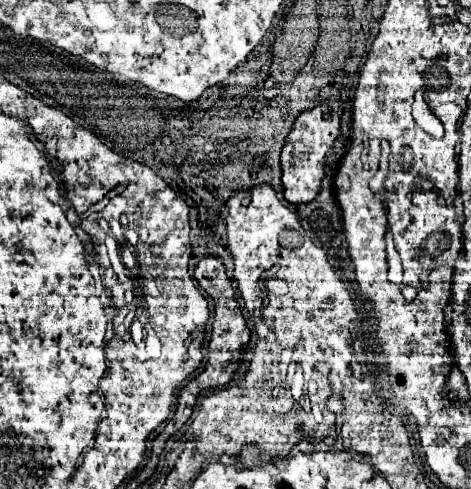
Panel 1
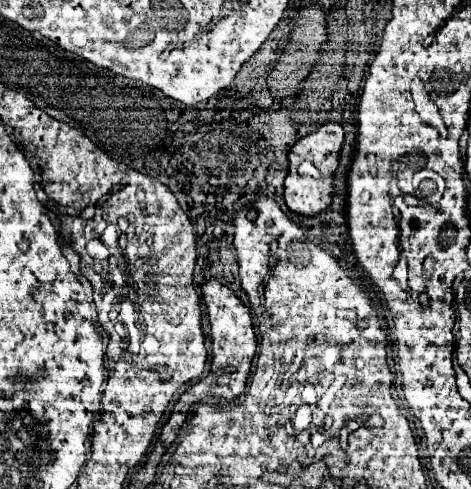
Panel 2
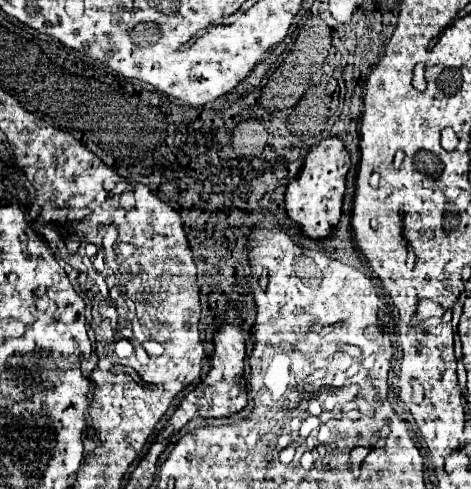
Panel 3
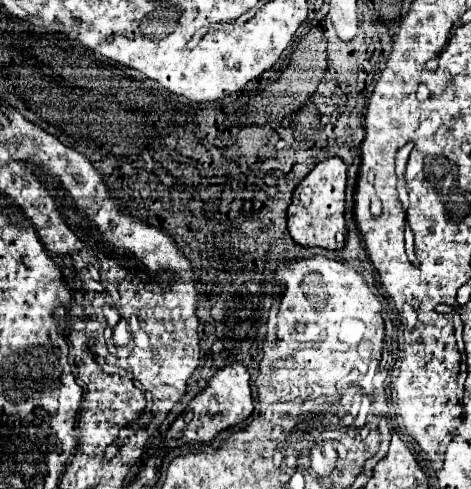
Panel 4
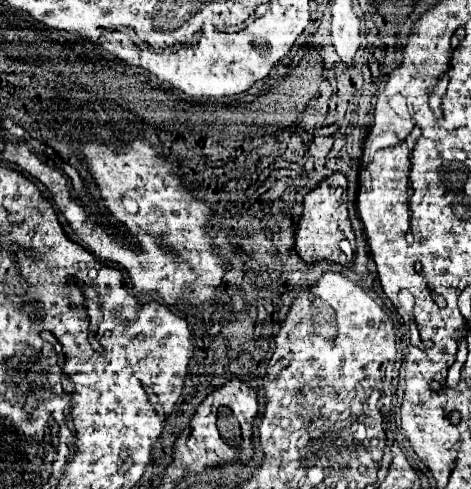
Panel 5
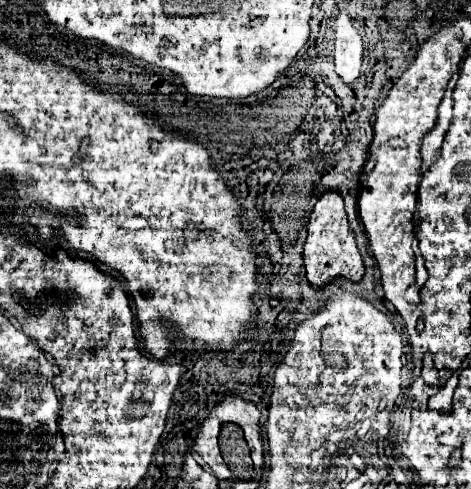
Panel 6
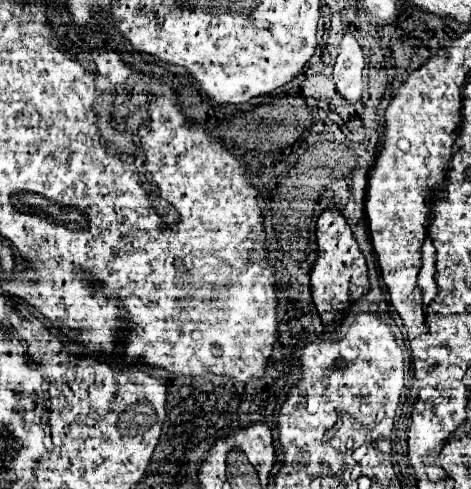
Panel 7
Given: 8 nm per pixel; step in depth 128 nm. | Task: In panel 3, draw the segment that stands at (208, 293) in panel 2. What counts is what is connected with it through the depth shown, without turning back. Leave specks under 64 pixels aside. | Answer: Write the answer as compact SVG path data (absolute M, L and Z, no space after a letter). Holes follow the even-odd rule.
M228 304L224 312L224 322L214 332L214 356L212 356L212 368L208 376L184 396L182 404L176 408L176 412L170 418L170 424L180 430L186 426L188 420L196 416L204 418L222 418L230 416L246 406L246 380L244 380L244 358L246 358L246 334L240 322L240 312L234 308L234 304Z

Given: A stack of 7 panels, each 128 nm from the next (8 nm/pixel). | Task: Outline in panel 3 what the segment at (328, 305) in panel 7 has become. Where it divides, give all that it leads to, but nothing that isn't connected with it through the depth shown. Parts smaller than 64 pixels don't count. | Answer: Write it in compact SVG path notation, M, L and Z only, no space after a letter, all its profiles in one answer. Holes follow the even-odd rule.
M338 136L322 138L308 150L302 172L296 176L296 180L290 180L286 188L286 212L298 226L302 226L306 236L314 240L324 238L338 224L342 214L344 182L348 168L350 168L350 156Z

